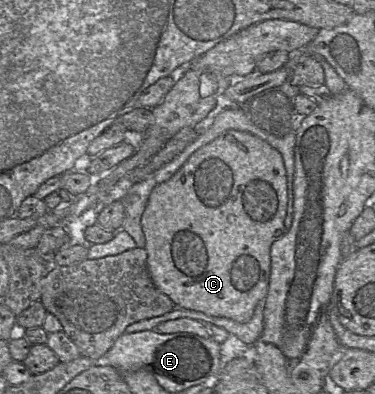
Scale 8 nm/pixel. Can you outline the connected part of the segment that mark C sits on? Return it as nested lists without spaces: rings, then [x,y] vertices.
[[[225,132],[196,150],[169,180],[157,184],[149,196],[141,218],[141,226],[146,239],[144,248],[148,254],[148,271],[152,281],[161,292],[173,300],[175,307],[195,310],[214,317],[225,317],[239,323],[248,322],[254,315],[258,303],[267,297],[271,275],[270,250],[272,244],[285,234],[287,206],[287,176],[280,152],[249,132]]]

